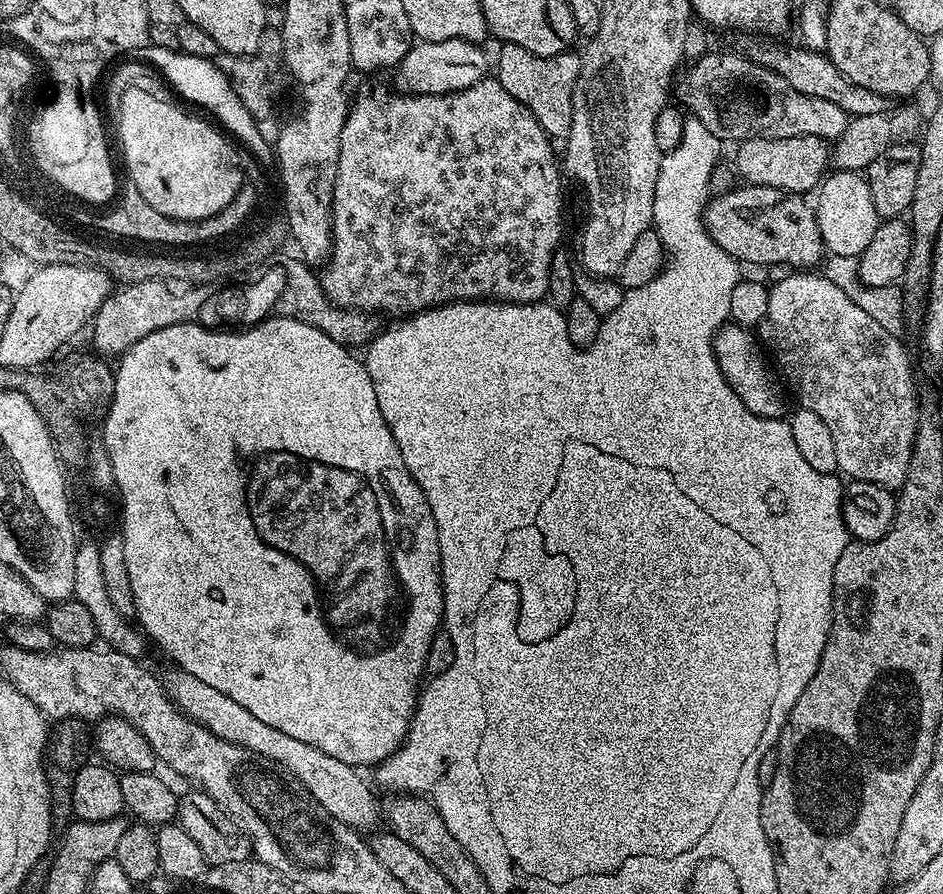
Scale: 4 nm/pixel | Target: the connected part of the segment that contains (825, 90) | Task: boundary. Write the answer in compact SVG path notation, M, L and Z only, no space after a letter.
M768 38L764 43L764 68L769 68L772 72L777 72L794 90L802 90L802 94L810 94L818 98L826 98L826 102L834 102L834 106L842 106L842 110L847 112L849 117L865 116L866 114L882 114L891 112L894 104L891 99L874 90L866 90L866 86L852 84L838 66L829 60L825 53L814 53L803 46L796 48L786 48L776 44L775 39Z

